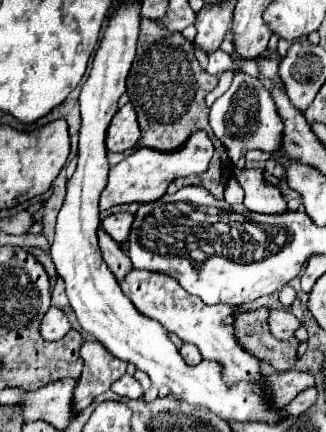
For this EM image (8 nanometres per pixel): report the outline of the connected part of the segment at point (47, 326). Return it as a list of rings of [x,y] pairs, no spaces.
[[[50,307],[40,321],[40,335],[44,341],[58,341],[68,333],[68,329],[70,329],[70,323],[64,311],[58,307]]]

